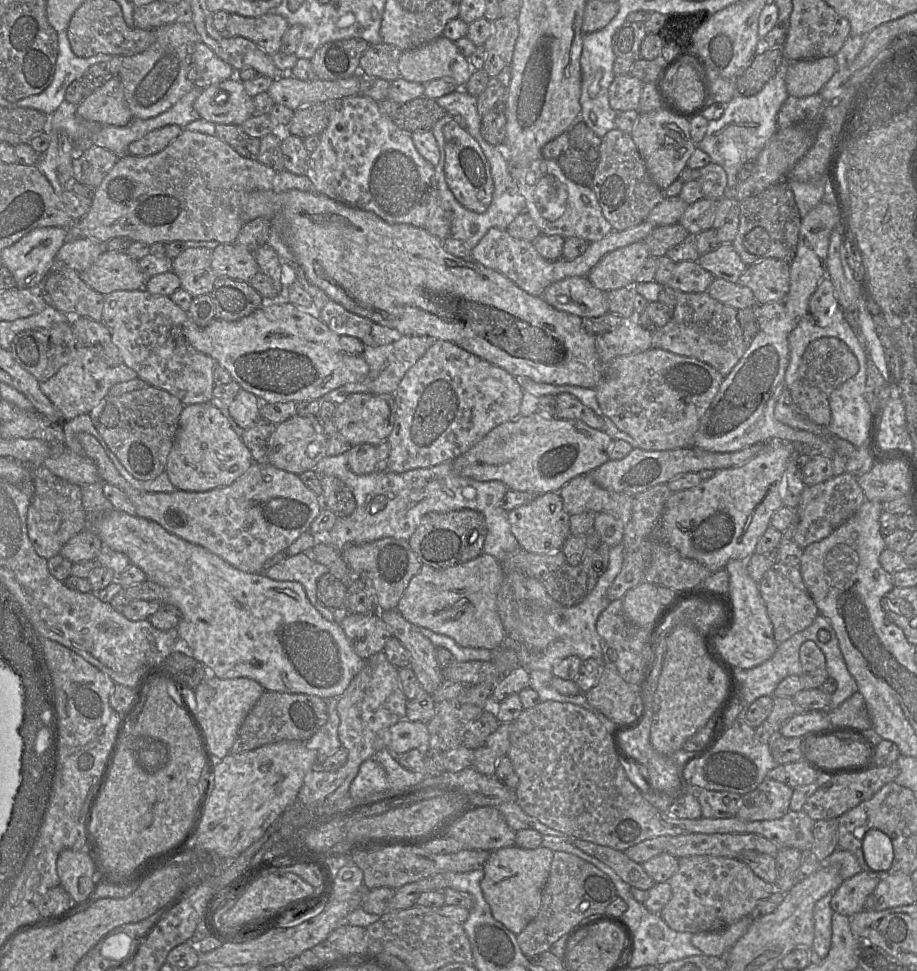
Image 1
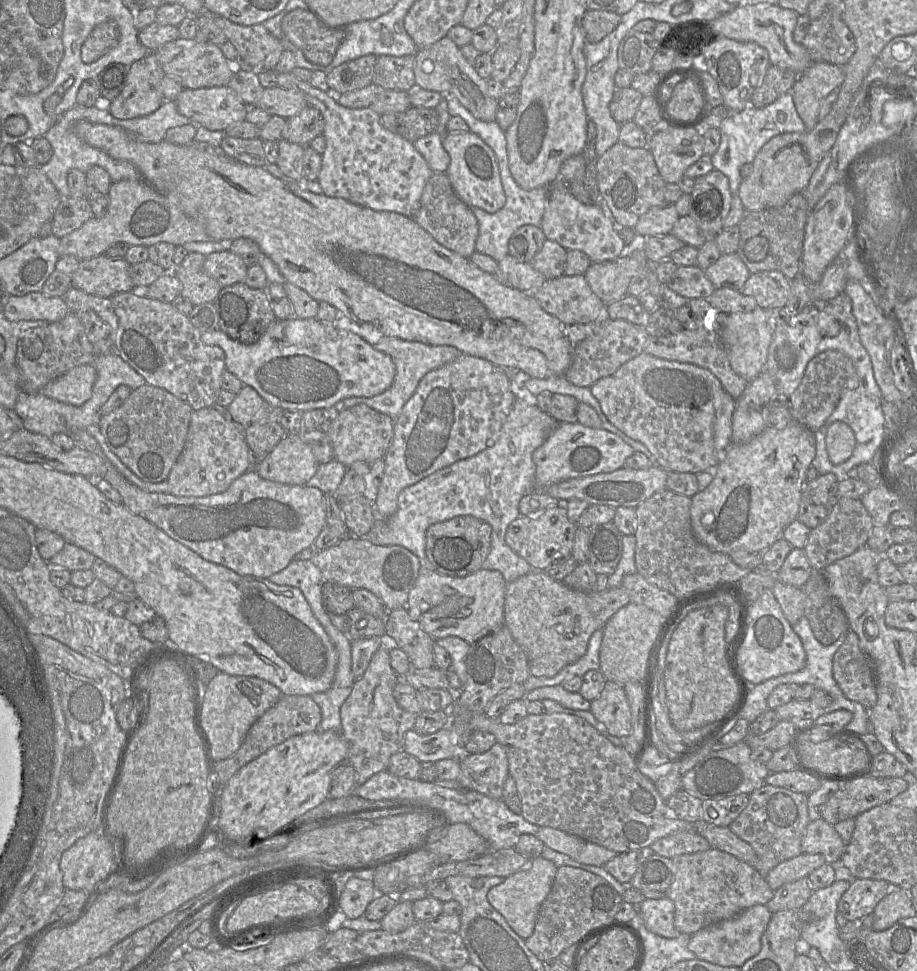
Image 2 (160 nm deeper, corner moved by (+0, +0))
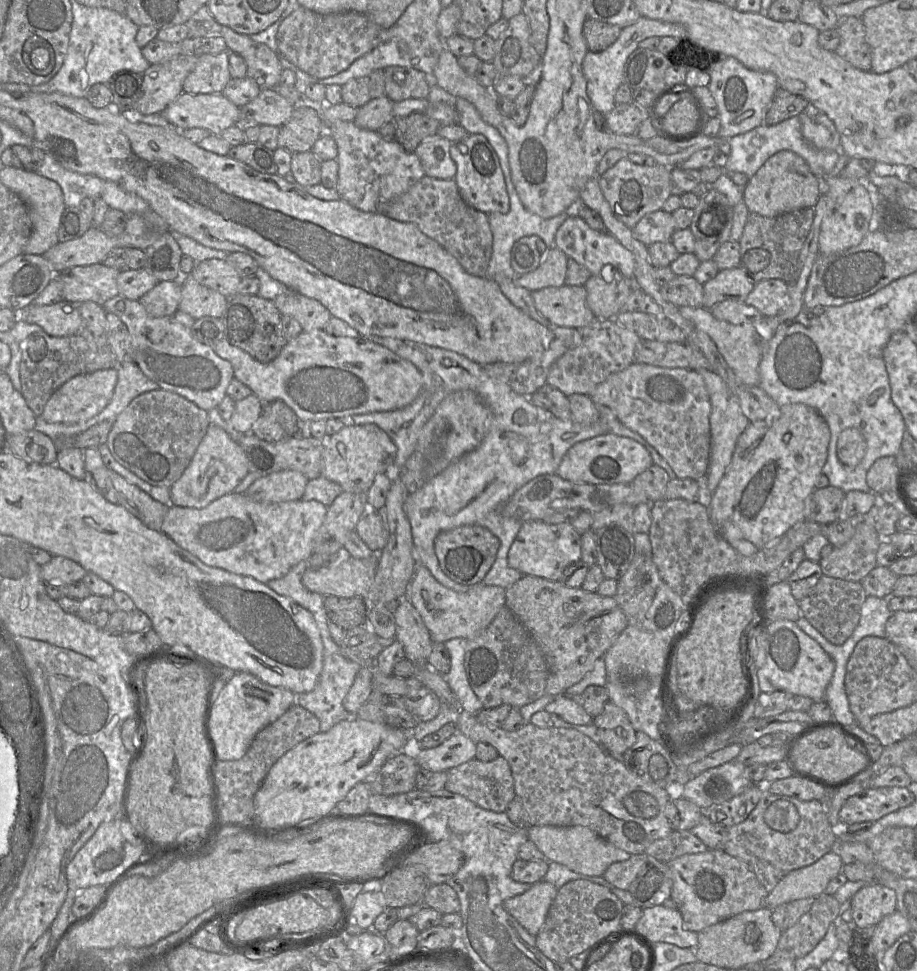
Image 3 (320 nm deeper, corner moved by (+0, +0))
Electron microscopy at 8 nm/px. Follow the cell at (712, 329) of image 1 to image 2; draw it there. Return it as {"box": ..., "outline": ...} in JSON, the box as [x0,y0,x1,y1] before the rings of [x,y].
{"box":[643,298,748,400],"outline":[[[694,298],[688,301],[691,319],[697,321],[694,329],[681,328],[670,336],[649,336],[643,352],[652,356],[691,363],[711,371],[720,381],[724,390],[737,400],[744,392],[748,382],[739,376],[731,367],[726,350],[720,338],[720,312],[711,306],[707,299]]]}

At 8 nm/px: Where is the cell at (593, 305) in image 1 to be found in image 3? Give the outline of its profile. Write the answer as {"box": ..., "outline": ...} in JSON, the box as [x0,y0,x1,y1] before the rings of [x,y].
{"box":[531,284,596,329],"outline":[[[564,284],[531,293],[536,309],[553,326],[582,329],[596,319],[586,303],[584,286]]]}

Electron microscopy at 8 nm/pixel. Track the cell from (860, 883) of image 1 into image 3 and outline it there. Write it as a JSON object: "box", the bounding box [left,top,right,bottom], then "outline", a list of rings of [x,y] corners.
{"box":[849,882,897,928],"outline":[[[878,882],[859,889],[849,901],[854,925],[865,928],[877,925],[885,916],[897,910],[896,892]]]}

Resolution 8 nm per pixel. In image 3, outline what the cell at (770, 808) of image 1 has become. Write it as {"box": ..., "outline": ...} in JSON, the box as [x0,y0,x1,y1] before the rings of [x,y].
{"box":[723,791,839,893],"outline":[[[765,791],[743,822],[727,828],[723,850],[746,862],[769,893],[790,871],[809,866],[829,853],[839,829],[829,822],[824,801],[803,801]]]}

